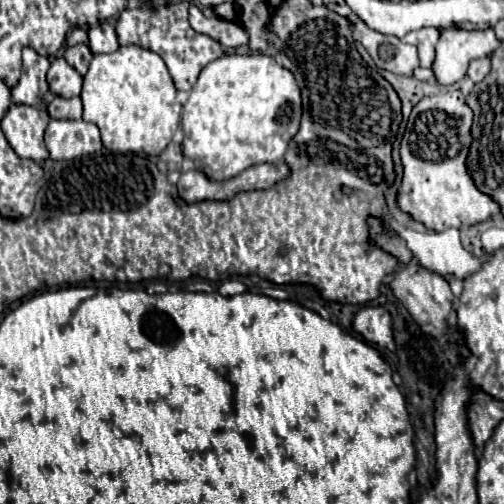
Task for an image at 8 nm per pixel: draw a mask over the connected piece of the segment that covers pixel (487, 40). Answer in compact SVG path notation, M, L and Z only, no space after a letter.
M457 27L443 29L435 47L435 61L431 71L439 85L453 85L465 77L469 63L477 57L491 55L501 41L493 29L463 31Z

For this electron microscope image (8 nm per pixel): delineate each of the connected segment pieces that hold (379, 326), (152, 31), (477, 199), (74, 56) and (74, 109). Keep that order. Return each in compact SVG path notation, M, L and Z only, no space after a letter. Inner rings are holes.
M363 307L353 321L353 329L361 333L369 343L387 347L389 351L395 351L393 341L393 327L391 327L391 315L383 307Z
M189 1L167 3L167 5L159 5L155 9L153 7L125 9L115 27L119 45L139 45L143 49L149 49L149 51L155 51L157 55L161 55L161 59L165 61L165 65L171 73L171 79L173 79L177 91L189 91L193 87L193 83L197 81L199 71L209 61L227 53L221 47L221 43L217 43L209 35L201 35L201 33L193 31L193 27L187 21L187 9L189 9Z
M451 91L423 97L417 107L413 107L409 117L411 121L401 141L405 173L397 197L399 207L433 231L471 227L497 215L501 209L493 199L489 199L489 195L477 191L473 177L465 167L465 159L469 157L469 147L473 141L473 111L465 103L463 93Z
M85 43L75 45L75 47L69 47L69 49L65 51L65 61L67 61L79 75L85 75L91 59L93 59L93 53L91 53L91 49L89 49Z
M55 97L49 103L49 117L51 119L81 119L81 111L83 111L83 103L79 97L73 99L63 99L63 97Z

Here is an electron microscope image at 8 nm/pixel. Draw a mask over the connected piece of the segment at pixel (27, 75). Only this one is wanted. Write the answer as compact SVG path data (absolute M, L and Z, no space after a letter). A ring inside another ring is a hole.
M31 47L23 49L23 69L19 83L11 89L11 99L17 105L39 105L41 97L47 93L45 73L49 69L49 59L37 55Z

